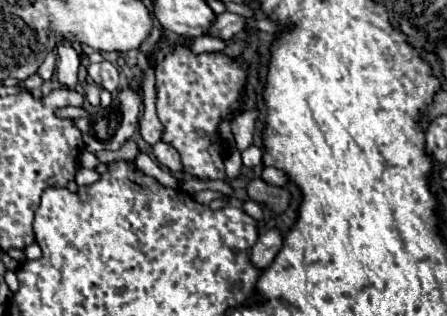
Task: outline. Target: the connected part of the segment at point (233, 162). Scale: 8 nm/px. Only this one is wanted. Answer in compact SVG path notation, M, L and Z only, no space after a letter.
M234 150L234 154L230 154L230 156L226 158L226 174L228 174L228 178L238 178L238 176L240 176L240 170L242 170L240 152Z

